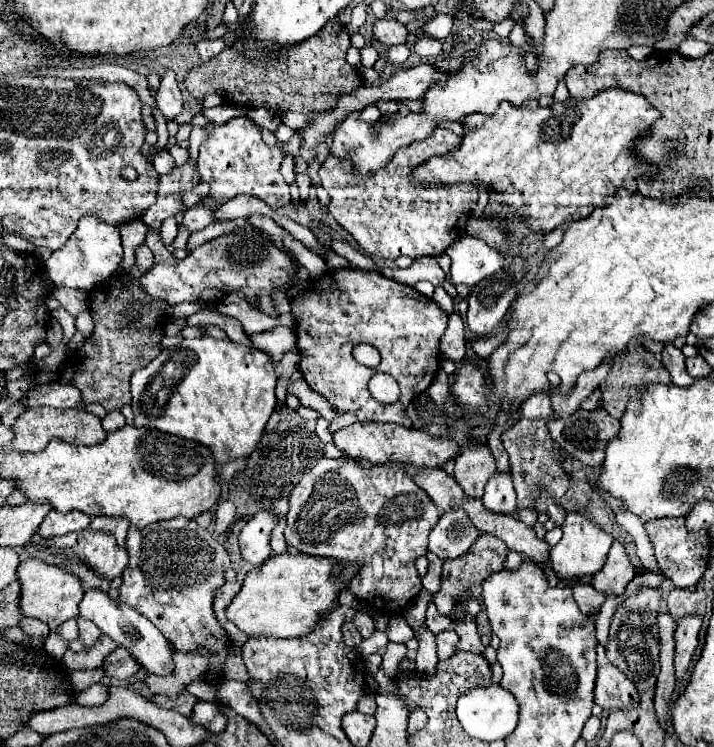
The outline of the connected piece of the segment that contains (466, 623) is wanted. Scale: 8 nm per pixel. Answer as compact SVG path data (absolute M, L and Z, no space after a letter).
M466 616L462 622L454 624L454 630L458 630L460 642L458 642L458 650L466 650L466 652L476 652L482 654L484 652L484 644L478 636L476 630L476 620L472 616Z

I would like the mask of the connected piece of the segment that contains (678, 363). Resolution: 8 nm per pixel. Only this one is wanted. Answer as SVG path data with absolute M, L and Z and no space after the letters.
M666 342L664 350L662 350L662 364L670 372L670 378L672 378L674 384L678 384L678 386L690 386L694 382L694 378L690 378L688 372L686 372L682 350L676 348L672 342Z

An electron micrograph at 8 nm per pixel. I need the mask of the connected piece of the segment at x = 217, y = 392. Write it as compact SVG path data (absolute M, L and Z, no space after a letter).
M208 334L192 340L182 340L178 346L162 350L146 368L134 372L130 380L134 426L156 428L168 434L184 436L206 444L218 464L234 458L250 456L262 438L264 426L276 408L276 372L270 356L252 346L242 346L232 340L216 340Z

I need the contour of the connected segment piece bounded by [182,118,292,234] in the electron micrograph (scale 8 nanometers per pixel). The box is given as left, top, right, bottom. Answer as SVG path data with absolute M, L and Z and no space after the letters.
M234 118L224 126L208 126L210 138L202 142L200 146L200 156L198 156L198 174L202 182L210 186L210 200L216 206L208 206L206 202L200 202L198 206L192 206L184 212L182 226L194 234L204 230L208 224L218 222L214 218L216 210L226 204L228 200L236 198L238 194L250 194L260 200L264 200L272 208L282 208L292 202L288 184L284 176L280 174L280 164L282 164L282 148L278 146L268 146L264 144L258 126L248 120L248 118Z

